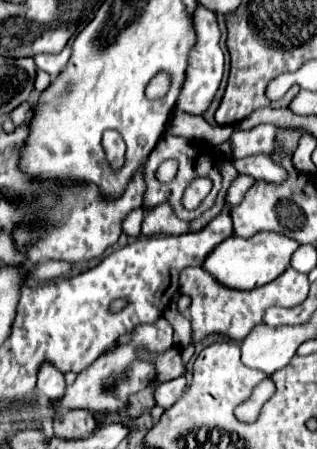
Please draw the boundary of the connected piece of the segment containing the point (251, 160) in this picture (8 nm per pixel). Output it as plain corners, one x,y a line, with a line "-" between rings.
252,155
252,157
246,157
246,159
234,159
232,165
236,167
238,173
254,175
254,179
264,179
264,181
280,183
286,177
284,169
274,165
272,159
266,157
266,155

